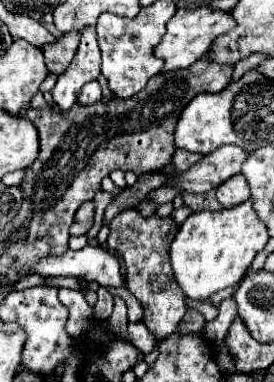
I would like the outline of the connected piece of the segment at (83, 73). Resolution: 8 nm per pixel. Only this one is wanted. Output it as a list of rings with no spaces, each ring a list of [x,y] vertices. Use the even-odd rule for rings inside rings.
[[[87,27],[81,31],[79,51],[77,51],[73,63],[59,75],[55,87],[51,89],[53,101],[61,109],[71,109],[73,103],[77,103],[79,89],[87,81],[97,79],[99,73],[101,73],[101,53],[97,47],[95,27]]]

